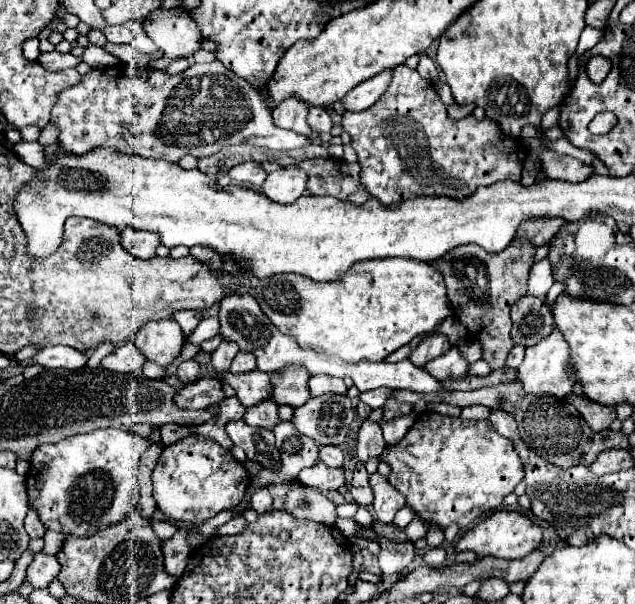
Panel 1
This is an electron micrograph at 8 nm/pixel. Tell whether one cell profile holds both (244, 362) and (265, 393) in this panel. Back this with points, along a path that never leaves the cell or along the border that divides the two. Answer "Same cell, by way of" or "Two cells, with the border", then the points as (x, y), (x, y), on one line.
Two cells, with the border (229, 370), (233, 375), (249, 374), (250, 372), (258, 370)

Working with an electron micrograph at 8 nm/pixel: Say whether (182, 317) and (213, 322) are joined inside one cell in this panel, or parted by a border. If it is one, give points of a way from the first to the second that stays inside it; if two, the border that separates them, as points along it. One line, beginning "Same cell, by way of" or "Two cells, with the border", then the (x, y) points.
Two cells, with the border (187, 338), (191, 333), (193, 333), (193, 331), (197, 328), (197, 325), (199, 325), (199, 323), (204, 319), (204, 317)

